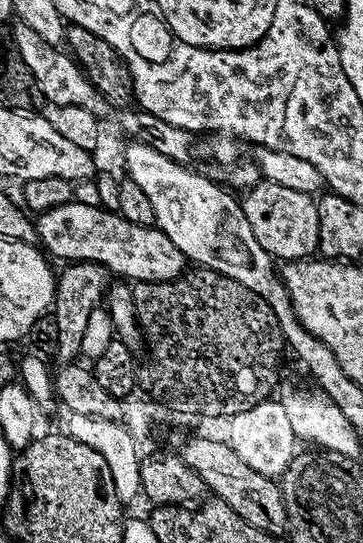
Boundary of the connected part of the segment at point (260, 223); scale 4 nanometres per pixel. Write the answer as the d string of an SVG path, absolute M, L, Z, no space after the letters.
M262 180L251 189L244 191L240 199L243 216L255 232L255 240L270 258L282 263L308 259L318 253L319 212L312 194L295 192L295 188L283 188L283 184Z

